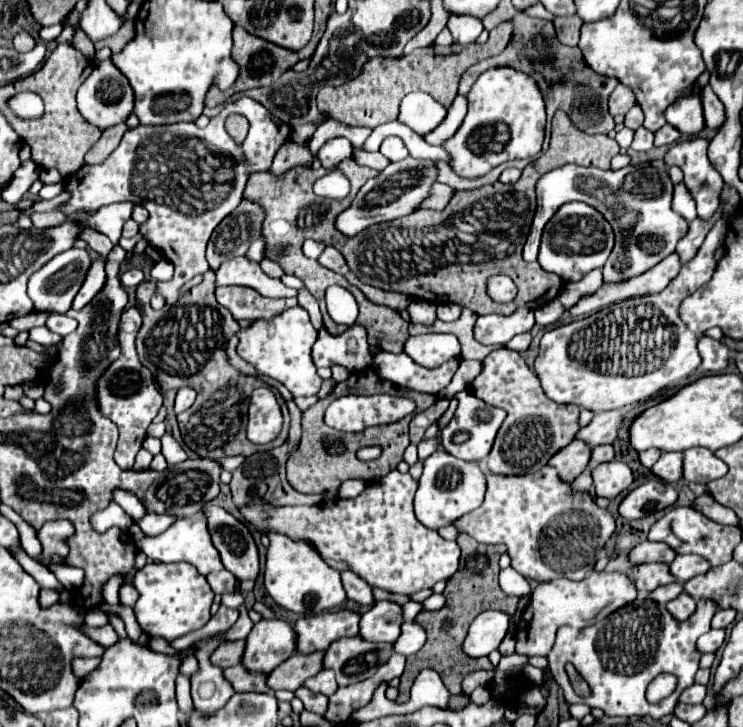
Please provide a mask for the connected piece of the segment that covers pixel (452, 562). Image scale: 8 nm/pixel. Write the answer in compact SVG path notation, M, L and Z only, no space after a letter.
M398 470L390 472L388 476L380 478L376 484L368 484L360 496L354 500L326 500L324 506L280 506L272 508L268 502L258 500L252 496L252 504L246 508L240 508L242 516L258 526L258 530L268 532L276 530L292 540L308 540L316 546L320 556L326 560L328 566L342 570L354 570L358 576L362 576L370 586L394 592L394 594L414 594L424 588L432 588L438 580L448 580L456 570L460 562L460 548L456 542L444 540L436 530L426 528L420 524L414 516L412 500L414 492L418 488L418 482L412 480L410 474L400 474Z

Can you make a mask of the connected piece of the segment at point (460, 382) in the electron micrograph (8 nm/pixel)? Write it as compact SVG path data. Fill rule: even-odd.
M462 360L460 366L458 366L458 370L456 370L456 374L454 374L454 378L452 378L452 382L450 382L450 386L446 386L438 396L440 398L454 398L456 392L466 390L468 382L472 382L472 378L476 374L480 374L478 370L480 370L478 362L474 362L474 360Z

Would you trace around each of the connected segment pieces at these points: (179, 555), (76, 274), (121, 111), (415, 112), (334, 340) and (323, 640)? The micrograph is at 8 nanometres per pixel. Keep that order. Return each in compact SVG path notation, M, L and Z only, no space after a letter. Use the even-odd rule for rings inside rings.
M202 516L180 518L166 532L162 532L160 536L140 540L138 548L150 560L160 560L160 562L188 562L188 564L196 566L196 570L202 572L204 576L222 568L220 556L218 556L218 552L216 552L216 548L212 544L212 538L210 538L210 532L208 532L208 524L206 524L206 520Z
M70 248L70 250L54 256L28 282L28 296L32 298L34 308L38 312L56 312L56 314L68 312L76 292L80 290L80 284L84 282L84 276L86 276L90 264L92 264L90 250L82 250L82 248Z
M112 60L96 62L90 78L78 90L78 110L80 110L80 114L88 122L106 130L114 124L124 122L132 114L132 108L134 108L134 92L130 88L126 76L114 66Z
M410 92L400 104L398 120L424 136L432 132L446 114L447 109L426 92Z
M352 326L346 332L332 336L326 328L322 328L312 348L312 358L318 368L332 368L336 364L350 372L370 368L372 352L366 342L366 330L362 326Z
M354 610L322 612L316 616L304 616L294 624L298 652L310 654L328 648L342 636L356 636L360 632L360 614Z

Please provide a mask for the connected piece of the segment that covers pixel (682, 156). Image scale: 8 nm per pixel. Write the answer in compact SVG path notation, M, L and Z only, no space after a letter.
M694 138L672 146L664 158L668 166L682 168L684 182L698 204L698 216L702 220L708 220L716 212L720 204L720 192L724 188L724 180L712 168L706 150L708 140Z

